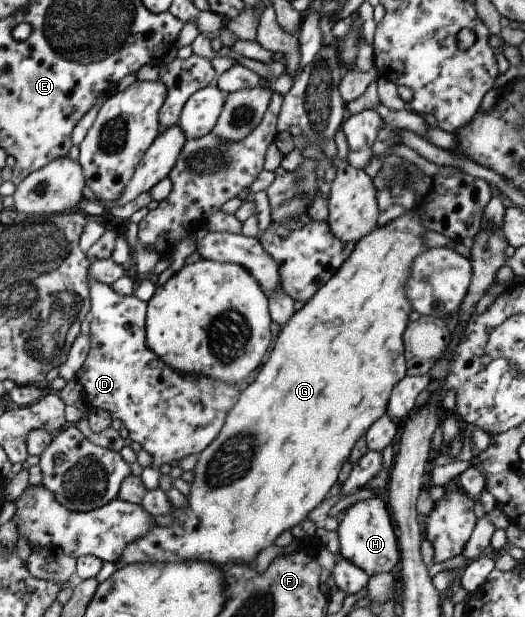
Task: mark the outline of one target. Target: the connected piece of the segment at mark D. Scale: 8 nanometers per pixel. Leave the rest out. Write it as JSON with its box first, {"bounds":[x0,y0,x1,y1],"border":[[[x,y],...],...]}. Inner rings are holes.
{"bounds":[76,278,240,490],"border":[[[90,278],[90,352],[84,365],[80,367],[76,379],[83,387],[88,403],[96,410],[104,409],[119,419],[130,433],[132,442],[138,442],[142,450],[152,457],[152,463],[144,467],[141,481],[146,490],[159,488],[162,464],[170,464],[194,453],[201,453],[220,433],[228,411],[234,407],[240,391],[232,387],[234,383],[218,383],[206,375],[180,374],[166,363],[146,344],[145,316],[147,303],[136,295],[122,296],[112,290],[110,285]]]}

